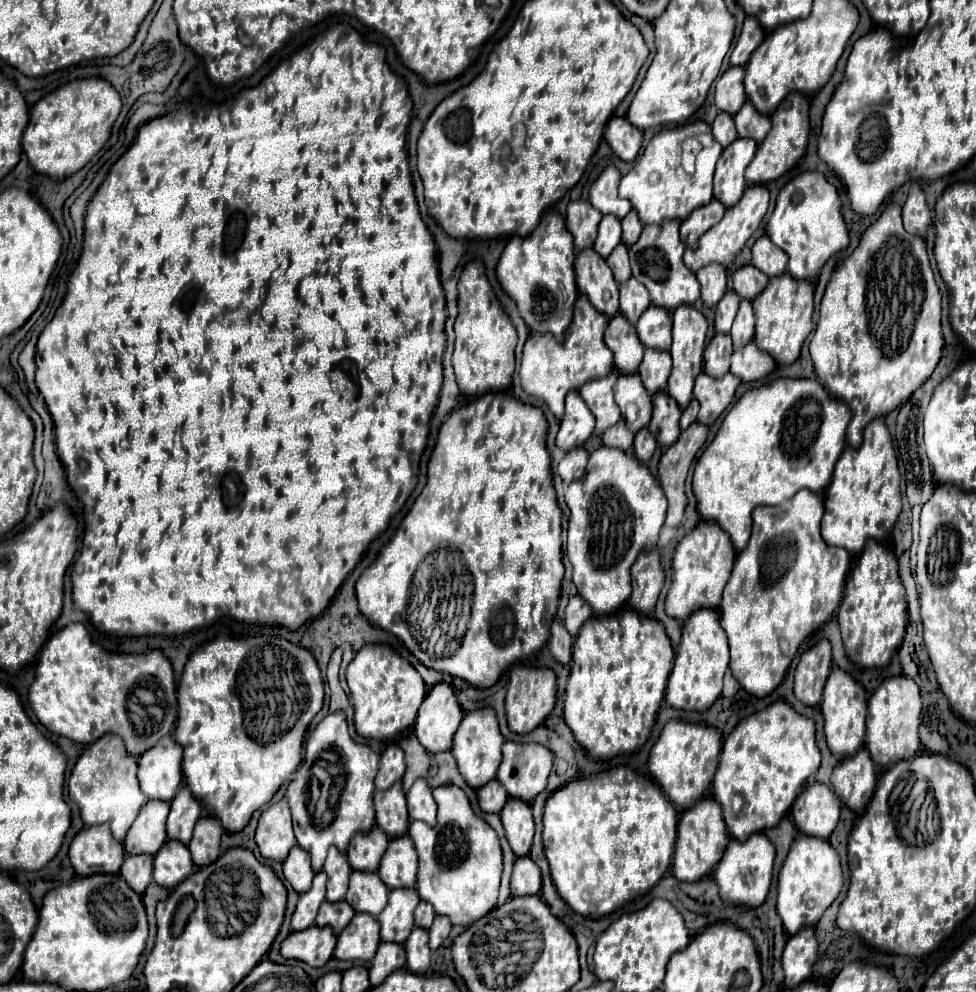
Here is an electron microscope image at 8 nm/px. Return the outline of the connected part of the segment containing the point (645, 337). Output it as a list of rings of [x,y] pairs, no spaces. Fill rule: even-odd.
[[[650,306],[638,320],[636,324],[636,332],[640,342],[646,348],[654,348],[654,350],[668,350],[672,344],[672,318],[670,312],[664,308],[656,308]]]

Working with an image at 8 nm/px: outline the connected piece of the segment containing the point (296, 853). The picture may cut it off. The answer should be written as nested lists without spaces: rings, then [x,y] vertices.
[[[294,846],[290,856],[284,860],[284,876],[298,894],[308,892],[308,888],[312,886],[314,872],[310,868],[308,852],[304,852],[300,846]]]

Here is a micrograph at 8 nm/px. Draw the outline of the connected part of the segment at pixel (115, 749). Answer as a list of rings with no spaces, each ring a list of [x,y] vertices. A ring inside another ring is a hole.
[[[104,736],[102,740],[94,742],[92,746],[84,750],[84,754],[80,756],[80,760],[76,762],[72,770],[68,790],[70,790],[70,800],[80,806],[80,816],[86,826],[108,824],[112,830],[112,836],[118,842],[124,840],[128,828],[132,826],[136,818],[132,816],[132,810],[136,810],[134,814],[138,814],[138,810],[146,802],[138,786],[136,770],[138,770],[138,758],[126,754],[124,742],[118,736]],[[124,760],[126,760],[126,776],[124,776],[124,766],[122,766]]]

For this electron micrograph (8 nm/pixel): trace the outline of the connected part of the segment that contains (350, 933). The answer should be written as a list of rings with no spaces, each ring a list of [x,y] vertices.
[[[356,914],[348,928],[338,936],[334,950],[336,960],[364,960],[370,962],[378,950],[378,924],[368,914]]]

